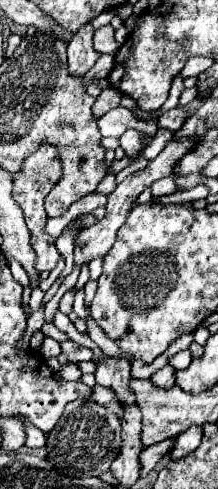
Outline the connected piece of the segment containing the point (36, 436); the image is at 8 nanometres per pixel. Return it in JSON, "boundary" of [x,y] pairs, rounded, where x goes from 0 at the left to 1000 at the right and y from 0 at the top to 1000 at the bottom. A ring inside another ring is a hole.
{"boundary":[[[110,861],[110,865],[119,883],[115,912],[124,912],[128,916],[188,916],[206,912],[211,898],[202,885],[142,865],[124,861]]]}

